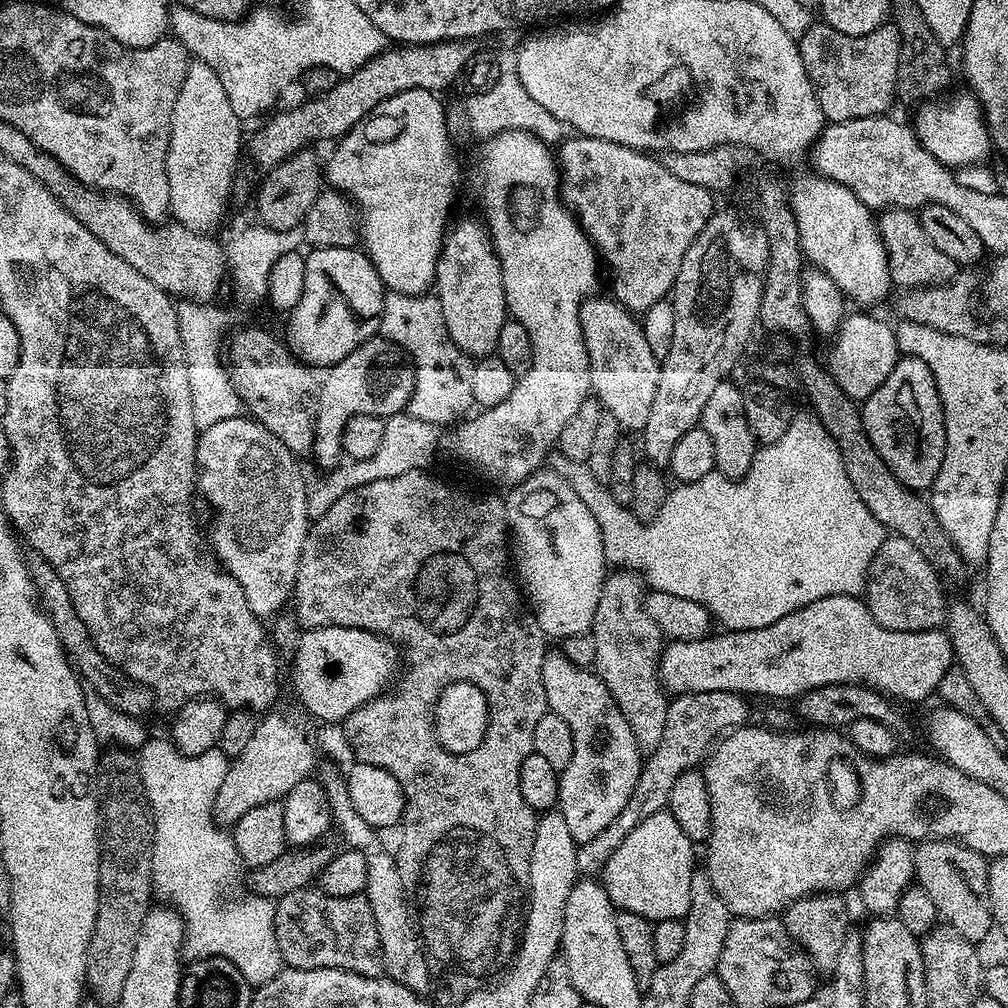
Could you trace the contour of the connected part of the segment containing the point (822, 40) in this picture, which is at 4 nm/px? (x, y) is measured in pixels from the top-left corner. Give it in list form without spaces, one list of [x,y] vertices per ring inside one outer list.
[[[812,22],[798,40],[800,57],[806,66],[806,74],[820,103],[825,121],[839,126],[842,122],[859,122],[871,116],[880,116],[889,111],[896,98],[896,79],[898,78],[898,54],[900,53],[900,29],[895,23],[885,22],[870,34],[851,36],[834,30],[823,22]]]

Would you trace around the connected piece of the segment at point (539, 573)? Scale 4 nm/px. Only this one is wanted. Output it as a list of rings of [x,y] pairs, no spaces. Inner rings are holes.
[[[536,472],[533,476],[526,477],[509,496],[506,496],[504,514],[511,539],[512,536],[516,539],[514,572],[537,629],[545,637],[548,635],[557,638],[588,632],[592,627],[598,602],[606,588],[606,561],[602,534],[598,530],[598,522],[594,522],[594,514],[586,510],[586,500],[574,494],[572,487],[559,472]]]

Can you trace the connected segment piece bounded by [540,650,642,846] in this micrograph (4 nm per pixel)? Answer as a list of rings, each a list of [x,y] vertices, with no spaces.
[[[545,651],[540,661],[540,677],[542,690],[546,690],[548,711],[567,722],[573,734],[573,757],[570,758],[569,765],[559,773],[558,811],[562,814],[562,818],[566,818],[566,826],[570,830],[572,839],[577,845],[583,846],[598,838],[602,830],[615,824],[621,810],[627,806],[640,777],[642,754],[634,742],[628,721],[618,710],[612,695],[608,693],[595,671],[574,666],[574,662],[570,662],[570,658],[566,658],[563,651]]]

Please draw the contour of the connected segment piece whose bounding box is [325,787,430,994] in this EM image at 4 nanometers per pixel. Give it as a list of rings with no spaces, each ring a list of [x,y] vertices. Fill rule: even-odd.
[[[348,787],[344,792],[340,792],[340,796],[336,796],[336,792],[330,792],[325,798],[328,802],[333,829],[340,832],[347,847],[361,852],[366,857],[367,880],[364,895],[378,929],[385,969],[390,973],[391,979],[398,981],[404,987],[417,994],[427,993],[430,988],[430,977],[428,978],[430,970],[425,966],[423,953],[419,951],[418,934],[407,903],[408,892],[403,888],[393,853],[388,853],[383,846],[379,845],[377,829],[363,821],[361,814],[354,809]],[[340,804],[348,804],[348,808],[340,808]]]

